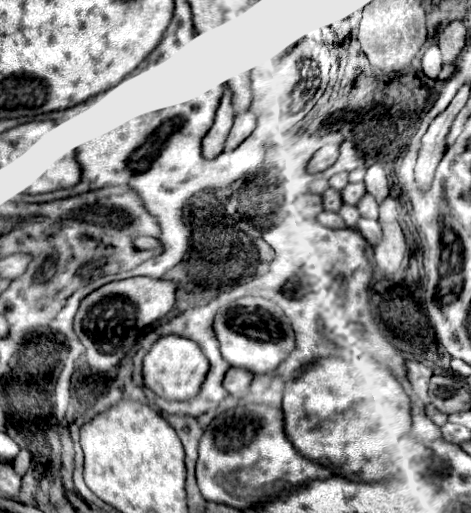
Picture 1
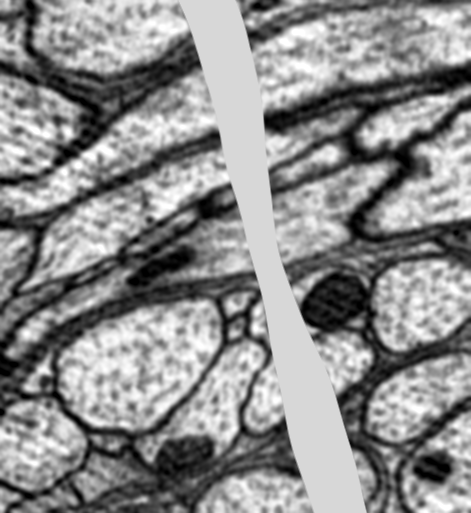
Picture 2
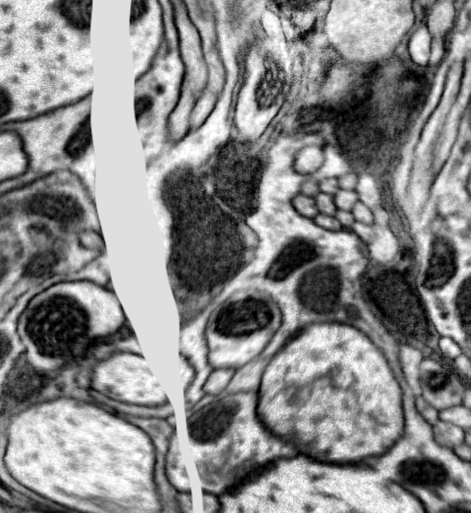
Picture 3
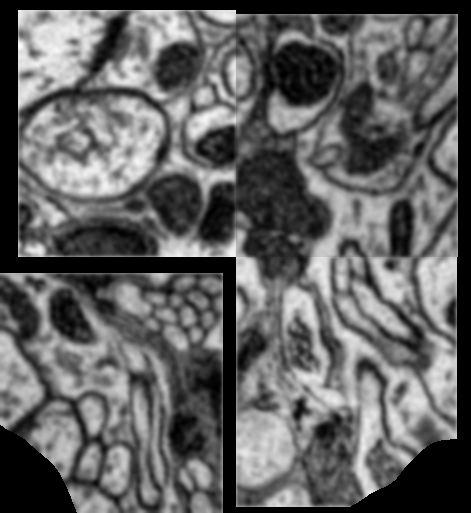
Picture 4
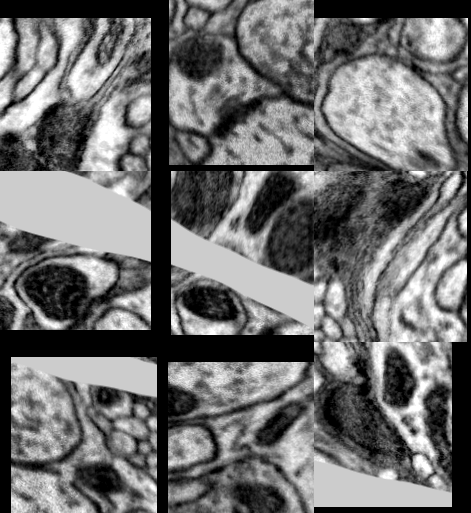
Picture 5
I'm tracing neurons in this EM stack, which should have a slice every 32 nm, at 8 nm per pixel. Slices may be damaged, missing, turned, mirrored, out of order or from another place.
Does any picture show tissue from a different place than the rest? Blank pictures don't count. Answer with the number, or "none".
2

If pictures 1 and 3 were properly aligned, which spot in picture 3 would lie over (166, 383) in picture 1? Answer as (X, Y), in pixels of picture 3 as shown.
(122, 389)

